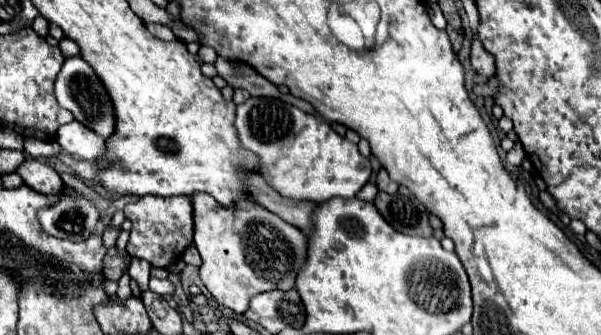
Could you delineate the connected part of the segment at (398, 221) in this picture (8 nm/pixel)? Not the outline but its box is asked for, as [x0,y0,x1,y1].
[374,193,432,237]

